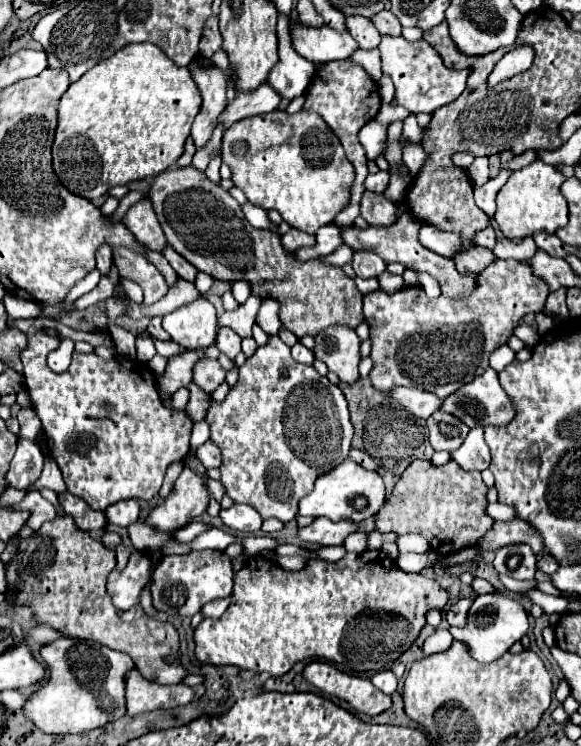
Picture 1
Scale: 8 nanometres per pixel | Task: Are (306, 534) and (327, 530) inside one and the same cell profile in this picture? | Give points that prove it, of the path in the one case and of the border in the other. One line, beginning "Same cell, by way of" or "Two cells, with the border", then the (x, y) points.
Same cell, by way of (319, 534), (325, 529)

